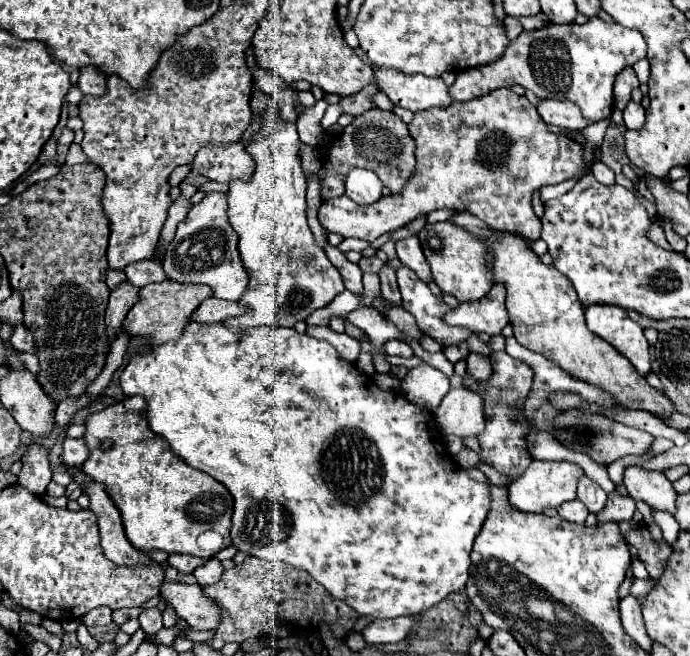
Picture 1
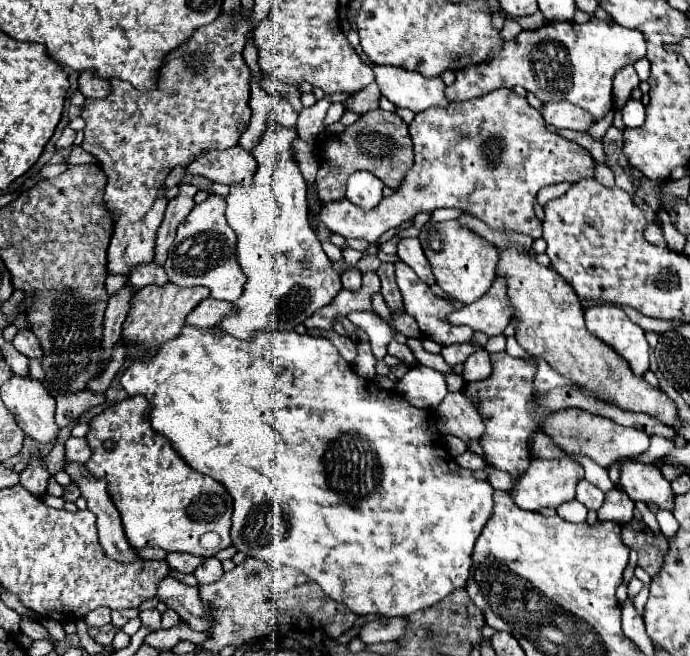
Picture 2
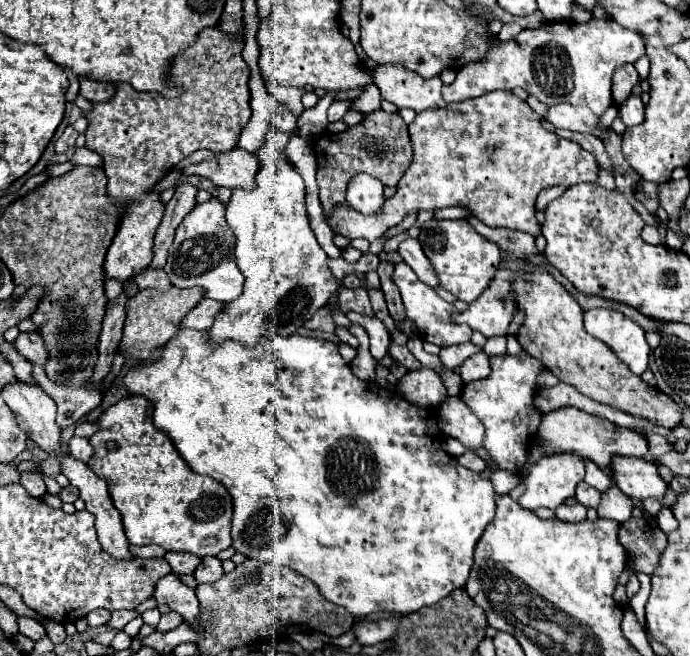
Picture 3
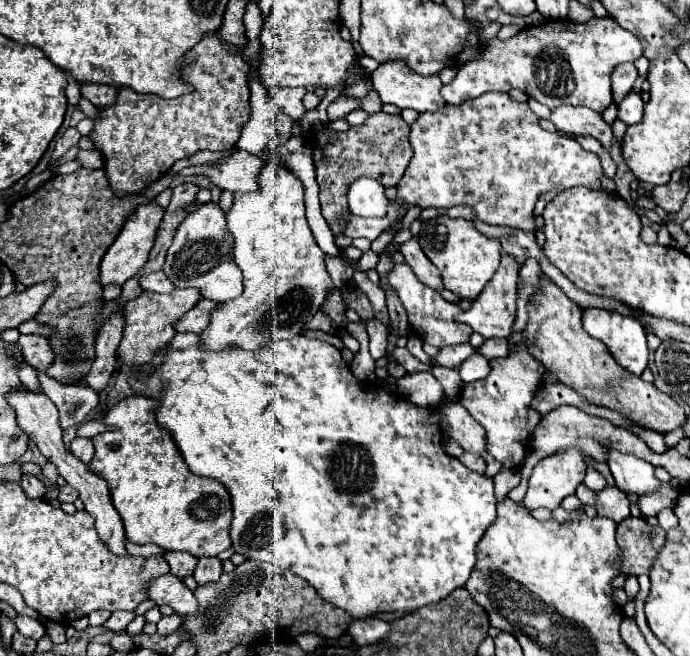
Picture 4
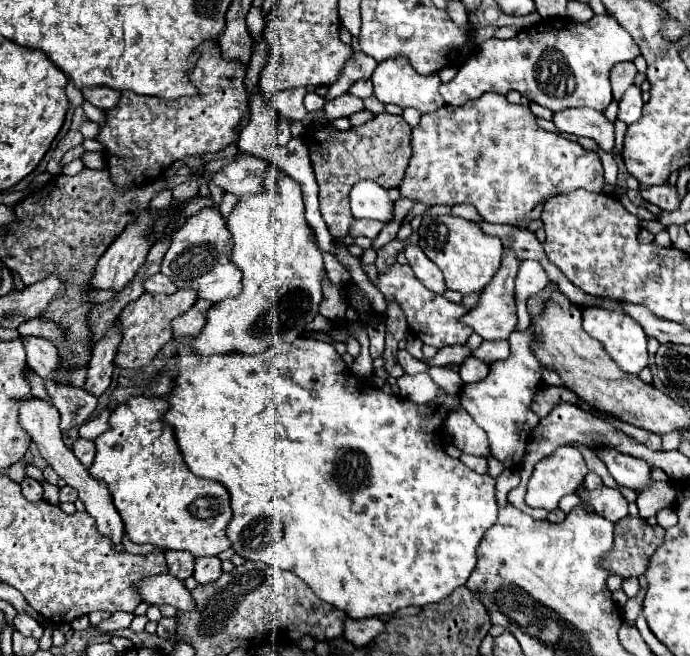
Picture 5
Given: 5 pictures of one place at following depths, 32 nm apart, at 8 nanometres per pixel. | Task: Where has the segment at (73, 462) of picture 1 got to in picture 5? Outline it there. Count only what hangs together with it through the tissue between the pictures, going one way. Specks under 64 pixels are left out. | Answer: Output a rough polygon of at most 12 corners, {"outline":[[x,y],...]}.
{"outline":[[74,440],[72,452],[90,468],[94,460],[94,442]]}

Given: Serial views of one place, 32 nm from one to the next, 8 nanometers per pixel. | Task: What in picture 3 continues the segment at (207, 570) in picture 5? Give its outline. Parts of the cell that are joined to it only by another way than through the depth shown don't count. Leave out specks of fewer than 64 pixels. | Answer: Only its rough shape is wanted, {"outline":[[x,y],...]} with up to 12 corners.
{"outline":[[204,558],[194,572],[198,584],[220,580],[222,562]]}

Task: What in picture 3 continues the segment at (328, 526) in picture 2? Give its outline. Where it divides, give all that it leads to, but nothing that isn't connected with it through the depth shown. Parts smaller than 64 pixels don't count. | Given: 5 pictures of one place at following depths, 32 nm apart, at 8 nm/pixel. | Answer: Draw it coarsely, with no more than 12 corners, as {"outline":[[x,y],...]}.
{"outline":[[332,342],[122,382],[232,546],[358,619],[465,587],[494,488]]}

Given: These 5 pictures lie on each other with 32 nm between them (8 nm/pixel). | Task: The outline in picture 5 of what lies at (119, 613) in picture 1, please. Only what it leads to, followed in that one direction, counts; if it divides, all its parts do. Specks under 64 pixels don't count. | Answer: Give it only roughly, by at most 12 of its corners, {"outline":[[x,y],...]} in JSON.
{"outline":[[114,612],[98,628],[104,632],[124,630],[134,614]]}

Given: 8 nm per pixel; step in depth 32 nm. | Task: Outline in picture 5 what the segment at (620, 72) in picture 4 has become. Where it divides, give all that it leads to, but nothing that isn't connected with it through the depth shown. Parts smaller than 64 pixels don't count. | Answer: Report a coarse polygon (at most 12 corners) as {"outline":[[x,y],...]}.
{"outline":[[634,62],[616,64],[610,72],[612,94],[618,102],[634,84]]}

